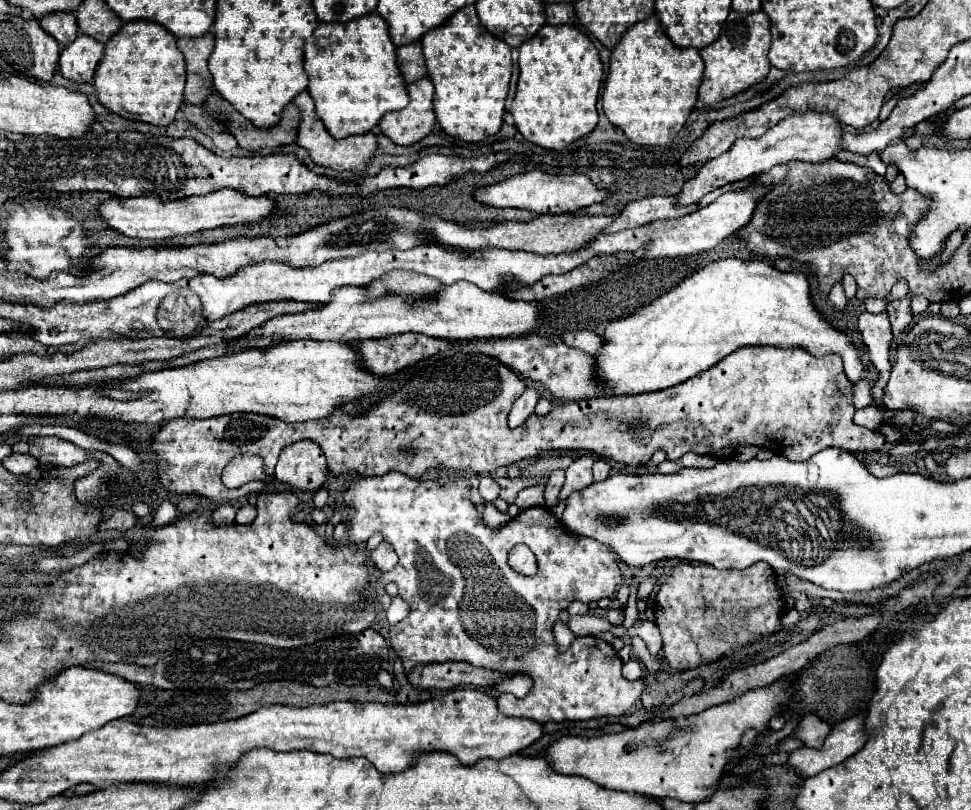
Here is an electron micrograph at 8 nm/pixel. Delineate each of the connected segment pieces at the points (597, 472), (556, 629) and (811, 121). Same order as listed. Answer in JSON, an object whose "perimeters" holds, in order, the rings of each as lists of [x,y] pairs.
{"perimeters":[[[[596,459],[594,461],[594,481],[604,481],[612,471],[612,465],[604,459]]],[[[554,623],[554,627],[552,627],[552,633],[554,633],[554,639],[556,639],[556,647],[558,647],[558,653],[562,653],[562,651],[566,651],[570,645],[572,645],[572,641],[576,639],[576,635],[570,631],[570,627],[566,625],[566,623]]],[[[806,113],[806,115],[792,115],[778,125],[774,125],[770,131],[766,131],[758,139],[738,139],[730,151],[724,155],[710,159],[706,165],[700,167],[698,175],[684,183],[680,197],[680,205],[692,205],[698,203],[706,193],[724,187],[734,181],[742,181],[752,175],[762,175],[770,167],[778,163],[790,163],[790,161],[808,161],[808,163],[822,163],[828,161],[834,153],[840,149],[842,139],[842,127],[840,121],[834,115],[828,113]]]]}

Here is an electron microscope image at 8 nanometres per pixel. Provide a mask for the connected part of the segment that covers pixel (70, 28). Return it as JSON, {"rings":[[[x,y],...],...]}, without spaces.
{"rings":[[[52,13],[52,15],[46,15],[40,21],[40,25],[42,25],[44,31],[48,31],[60,43],[60,47],[70,45],[70,41],[74,41],[78,37],[76,19],[70,13]]]}

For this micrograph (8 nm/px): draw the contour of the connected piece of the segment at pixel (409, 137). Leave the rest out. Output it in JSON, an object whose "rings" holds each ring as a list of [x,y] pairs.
{"rings":[[[428,77],[408,85],[410,103],[400,109],[386,113],[386,117],[380,119],[380,129],[386,137],[390,137],[396,145],[412,145],[430,135],[436,115],[432,109],[432,97],[434,97],[434,85]]]}

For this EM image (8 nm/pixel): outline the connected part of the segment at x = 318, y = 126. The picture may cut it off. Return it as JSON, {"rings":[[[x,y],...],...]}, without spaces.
{"rings":[[[302,91],[294,103],[298,103],[300,111],[302,111],[302,121],[300,121],[300,129],[298,129],[298,139],[296,143],[300,147],[304,147],[310,155],[310,159],[316,163],[316,165],[322,165],[322,167],[330,167],[334,171],[360,171],[364,167],[370,165],[372,161],[372,155],[378,147],[376,143],[376,135],[374,133],[366,133],[366,135],[352,135],[352,137],[346,137],[346,139],[334,139],[330,137],[330,133],[326,131],[326,127],[322,127],[322,121],[318,119],[316,111],[314,111],[314,99],[310,97],[308,91]]]}

